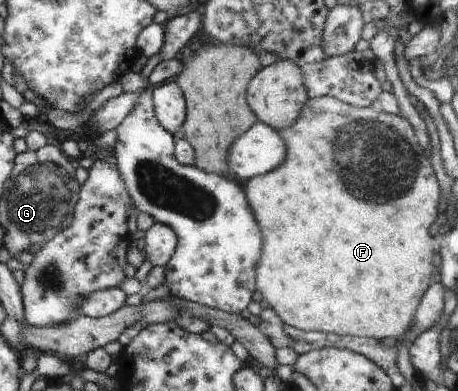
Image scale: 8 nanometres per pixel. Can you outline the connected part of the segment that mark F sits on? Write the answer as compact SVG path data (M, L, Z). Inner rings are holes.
M316 97L309 98L302 107L300 118L293 123L292 126L289 126L284 131L278 131L279 135L285 140L285 151L287 155L285 156L285 160L283 163L273 171L269 173L258 175L252 177L251 179L246 180L246 184L244 184L244 192L246 198L249 202L249 207L253 210L253 215L256 216L256 220L258 220L258 224L260 224L260 230L262 230L262 256L260 257L260 262L258 263L256 269L256 278L255 278L255 287L256 287L256 296L257 298L265 298L266 302L270 304L271 308L276 311L276 314L281 318L281 322L291 327L303 330L303 331L320 331L321 333L336 333L337 335L352 335L355 337L368 337L377 338L379 341L382 338L394 338L400 342L404 340L405 335L411 329L411 326L414 322L414 313L416 312L417 306L420 304L421 298L423 294L428 290L428 287L431 285L433 280L437 276L437 268L434 266L434 262L432 258L434 258L434 249L432 249L431 240L436 233L434 230L434 222L436 220L437 214L440 212L438 210L438 198L440 198L441 191L438 186L438 181L436 179L436 175L434 173L434 169L432 169L432 165L430 165L429 157L427 157L423 151L423 148L420 146L420 143L417 141L415 137L415 132L411 127L411 124L404 117L396 116L390 113L386 113L379 109L376 105L370 107L355 107L343 102L340 102L337 98L334 97ZM338 172L340 172L340 178L344 180L344 184L348 184L348 190L356 196L352 196L348 190L346 190L346 186L340 182L340 178L338 178Z

